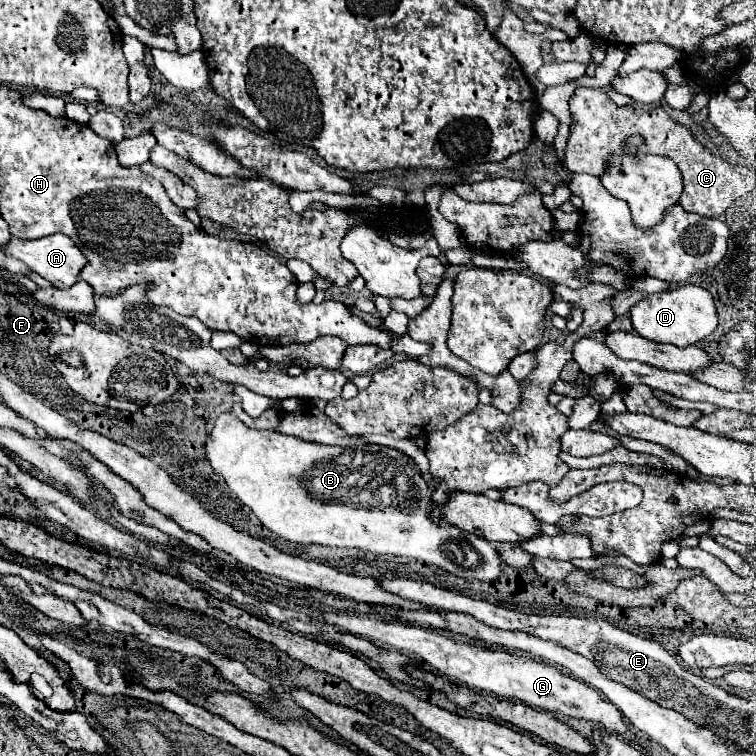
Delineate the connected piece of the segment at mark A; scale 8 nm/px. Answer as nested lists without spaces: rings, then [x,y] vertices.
[[[63,233],[59,235],[49,235],[43,239],[35,239],[35,241],[25,241],[25,239],[17,239],[11,237],[7,245],[1,247],[5,255],[11,255],[19,261],[23,261],[29,269],[33,269],[35,273],[39,273],[41,277],[45,277],[47,281],[51,281],[55,287],[59,289],[67,289],[77,281],[79,271],[85,267],[87,257],[75,247],[75,243],[71,243],[71,239]]]

